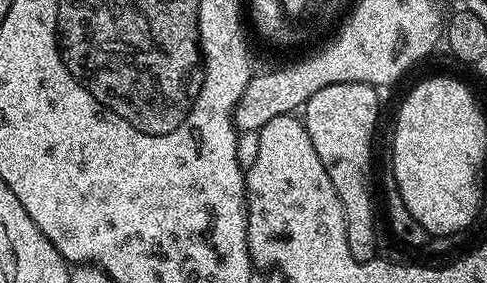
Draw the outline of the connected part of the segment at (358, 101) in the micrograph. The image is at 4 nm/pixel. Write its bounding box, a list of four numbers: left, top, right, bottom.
[305,84,379,260]

